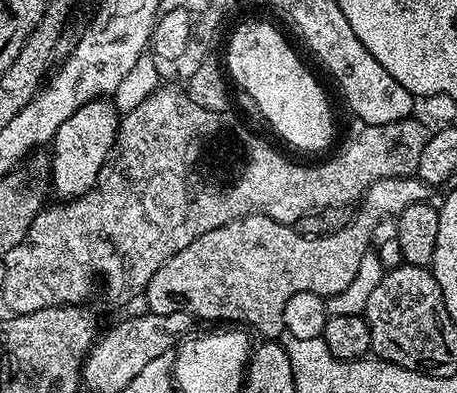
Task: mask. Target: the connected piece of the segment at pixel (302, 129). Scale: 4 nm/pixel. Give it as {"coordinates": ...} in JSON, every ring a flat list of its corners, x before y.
{"coordinates":[[243,23,231,35,227,43,227,63,225,71,230,82,239,86,249,98,255,102,257,110,263,114,263,119,288,143,299,151,319,151,331,143,335,135,335,119,331,116,331,103,323,92,321,84,315,80,315,75,299,60,297,52,291,48,291,43,271,23]]}

